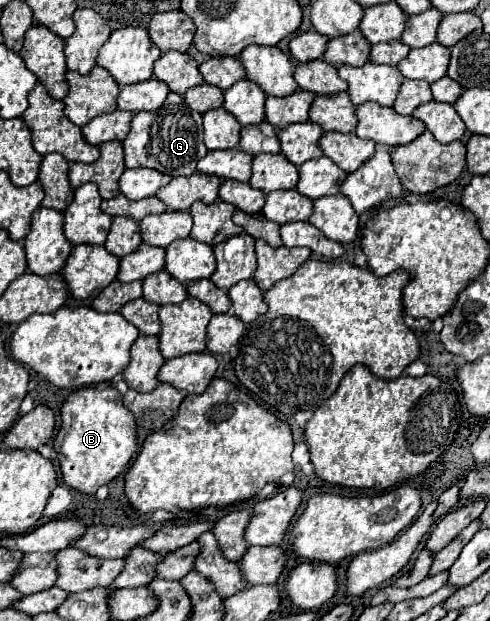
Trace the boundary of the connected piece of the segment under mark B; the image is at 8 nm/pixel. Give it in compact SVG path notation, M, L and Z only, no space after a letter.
M89 386L69 394L61 406L61 428L53 448L57 452L63 482L81 494L95 494L97 488L119 476L137 448L135 418L123 406L121 392L115 386Z

